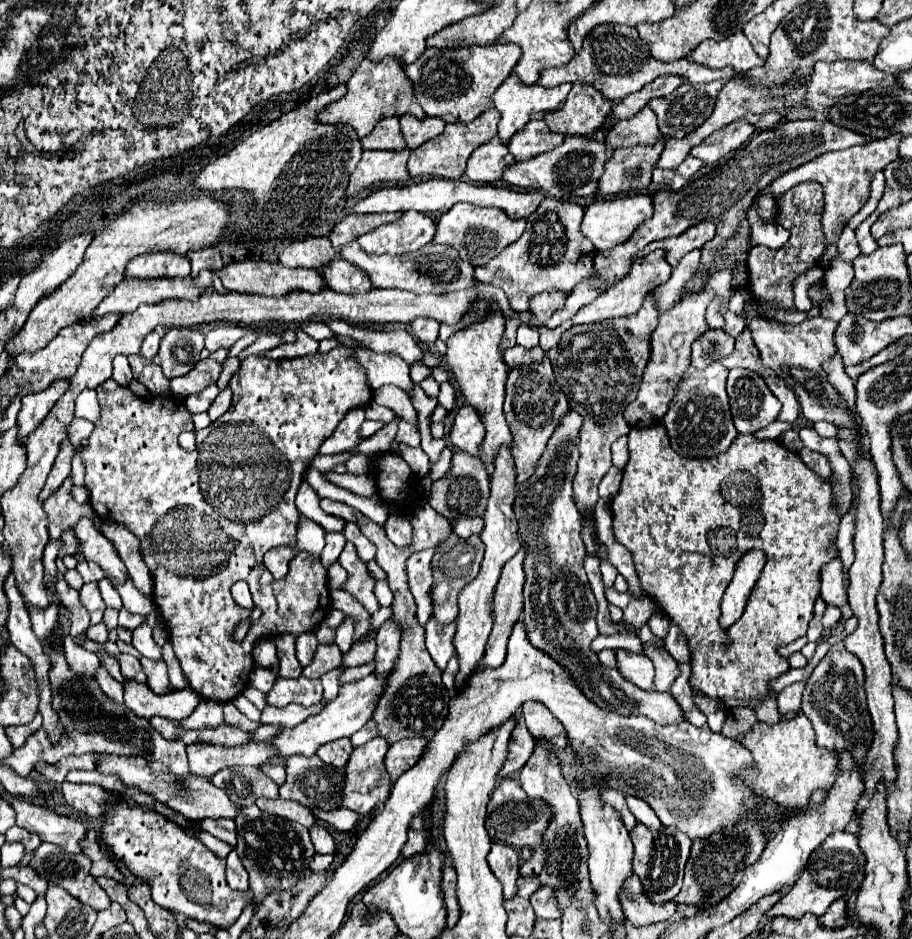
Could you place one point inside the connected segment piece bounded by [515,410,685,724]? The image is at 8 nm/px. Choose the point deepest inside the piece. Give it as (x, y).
(560, 606)

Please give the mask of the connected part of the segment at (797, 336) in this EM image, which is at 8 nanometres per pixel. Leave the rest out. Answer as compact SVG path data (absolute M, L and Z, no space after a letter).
M759 316L759 318L751 318L747 322L747 328L751 330L753 342L759 348L763 366L771 368L783 382L787 382L785 386L795 392L801 404L801 412L809 422L827 420L835 426L853 424L851 416L845 412L845 408L841 408L841 398L835 396L833 388L829 388L827 376L821 368L821 364L835 354L833 332L837 328L837 322L823 316L813 316L803 320L801 324L783 324L783 322Z

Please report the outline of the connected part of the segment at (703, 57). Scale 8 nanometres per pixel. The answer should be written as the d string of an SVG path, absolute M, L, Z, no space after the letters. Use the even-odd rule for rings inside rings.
M733 34L725 40L705 40L691 54L693 62L703 64L707 68L737 68L739 72L749 72L755 66L765 64L765 60L757 58L753 46L745 38L745 34Z

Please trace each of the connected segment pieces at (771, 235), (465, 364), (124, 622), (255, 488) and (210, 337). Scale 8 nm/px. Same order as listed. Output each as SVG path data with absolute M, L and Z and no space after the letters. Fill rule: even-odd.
M755 208L749 210L749 222L753 228L753 244L763 244L771 250L777 250L785 244L785 228L779 228L777 224L765 224L759 220Z
M491 304L489 312L485 314L485 318L477 324L471 324L459 332L455 332L453 336L449 336L447 340L447 366L453 372L453 378L459 384L459 390L465 398L465 404L475 406L487 426L487 436L481 444L481 454L479 458L483 462L493 460L493 456L497 454L497 448L501 444L509 444L509 440L513 438L509 432L509 426L505 422L505 414L503 414L503 400L505 400L505 380L507 380L507 368L519 368L523 364L535 364L543 360L546 352L539 346L533 350L525 350L523 346L515 346L511 350L507 350L505 354L499 352L499 340L503 336L503 312L499 310L497 304Z
M121 608L121 614L119 614L119 626L127 628L127 630L135 630L135 628L141 626L143 622L145 622L145 616L137 616L137 614L125 612L125 608Z
M333 348L331 352L327 354L311 354L311 356L303 356L303 358L293 358L293 360L267 360L265 356L249 356L241 362L241 370L231 378L231 384L229 388L233 390L233 404L231 408L213 424L209 424L205 430L199 430L197 432L197 450L195 452L187 452L179 446L179 434L183 430L193 430L193 420L191 420L191 412L187 410L187 406L183 402L179 402L177 398L173 398L171 394L159 394L159 396L149 396L149 398L141 398L141 396L135 396L129 388L123 388L119 386L115 380L105 380L103 384L97 386L97 400L99 400L99 406L101 406L101 416L99 420L95 422L95 430L93 434L89 436L89 446L87 448L81 448L81 458L83 458L83 464L87 468L87 476L85 476L85 488L89 490L89 498L91 498L91 506L95 510L97 516L101 518L107 518L107 520L115 520L117 524L123 524L127 526L133 534L137 534L137 538L141 540L141 554L143 554L143 560L145 564L149 566L151 574L153 574L153 580L155 580L155 590L153 590L153 602L155 606L159 608L159 614L161 614L161 620L163 624L169 628L169 640L173 644L173 650L177 654L177 660L183 668L183 674L189 682L189 686L205 700L215 700L215 702L231 702L233 698L237 698L237 694L241 694L245 688L247 688L247 682L249 682L249 672L253 670L253 660L251 660L251 650L253 646L261 640L261 638L269 638L269 636L279 636L279 634L293 634L293 636L299 636L303 632L311 632L317 628L317 624L321 624L321 620L329 614L331 610L331 596L329 596L329 588L327 588L327 568L321 564L319 558L315 558L307 552L299 552L291 566L289 566L289 572L285 578L281 580L275 580L269 576L267 568L263 566L263 554L273 548L273 546L293 546L297 540L295 540L295 534L297 534L297 526L299 526L299 512L295 508L295 494L299 490L299 484L303 482L305 478L305 472L307 472L307 466L311 464L311 460L319 454L319 446L323 444L323 440L327 440L339 420L353 408L359 408L359 406L365 406L369 404L369 400L373 398L373 390L369 390L369 384L367 384L367 376L365 376L365 368L357 362L353 350L349 348ZM173 508L197 508L197 512L209 512L209 516L217 516L217 524L221 524L221 564L213 564L213 568L209 568L209 572L205 572L205 576L185 576L185 572L173 572L173 568L169 568L169 564L161 564L161 560L157 560L157 556L153 556L153 528L157 528L157 524L161 524L161 520L165 520L165 516L169 516L169 512L173 512ZM237 580L245 580L251 588L251 594L253 594L253 602L255 602L255 608L261 612L261 616L257 620L251 622L251 630L247 634L247 638L241 642L241 644L233 644L233 630L235 626L245 620L245 618L251 618L253 610L247 610L247 608L241 608L233 602L231 598L231 586L237 582Z
M221 324L206 334L205 348L210 352L215 352L219 348L229 349L245 332L251 332L251 330L257 330L257 326L241 328L233 324Z

